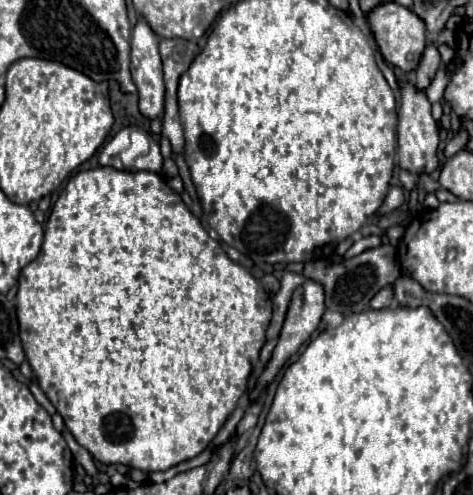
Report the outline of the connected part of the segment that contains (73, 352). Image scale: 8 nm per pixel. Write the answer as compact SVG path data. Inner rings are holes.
M96 168L74 174L56 200L46 220L40 254L20 272L16 312L20 322L20 340L32 372L48 400L64 418L64 424L76 442L102 464L124 464L142 472L158 472L204 452L236 408L238 400L248 392L250 374L266 342L266 330L272 318L272 302L264 286L250 274L250 270L238 262L232 262L222 246L208 236L200 220L188 210L180 194L168 186L164 176L156 172Z

